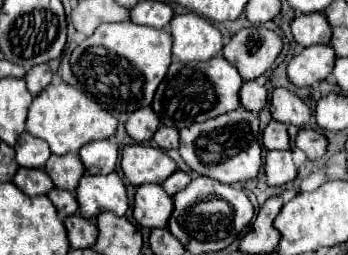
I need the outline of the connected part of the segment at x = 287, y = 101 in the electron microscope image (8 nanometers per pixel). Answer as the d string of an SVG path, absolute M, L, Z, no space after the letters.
M280 87L272 93L272 119L284 125L304 127L312 117L310 107L292 91Z

